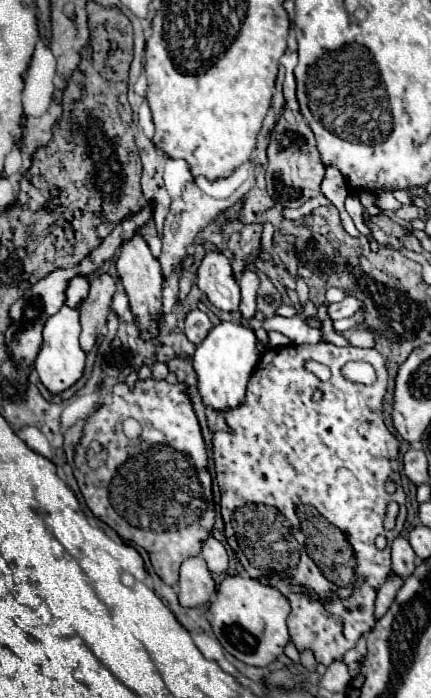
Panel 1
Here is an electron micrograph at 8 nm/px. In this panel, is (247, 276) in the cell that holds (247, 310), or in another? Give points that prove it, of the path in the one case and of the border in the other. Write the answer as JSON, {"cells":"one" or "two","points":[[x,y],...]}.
{"cells":"one","points":[[248,310]]}

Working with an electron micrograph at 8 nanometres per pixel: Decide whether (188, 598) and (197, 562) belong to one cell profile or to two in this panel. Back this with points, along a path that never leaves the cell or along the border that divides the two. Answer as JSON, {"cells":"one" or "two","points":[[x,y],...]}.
{"cells":"one","points":[[191,586]]}

